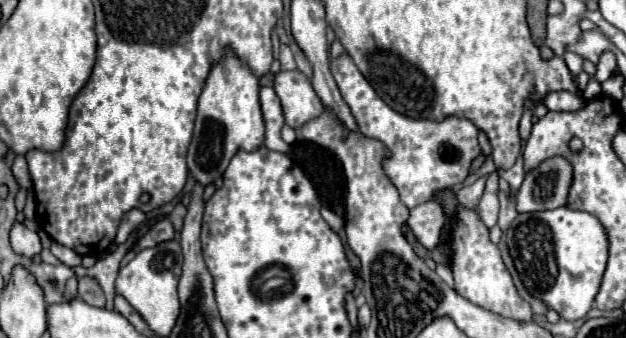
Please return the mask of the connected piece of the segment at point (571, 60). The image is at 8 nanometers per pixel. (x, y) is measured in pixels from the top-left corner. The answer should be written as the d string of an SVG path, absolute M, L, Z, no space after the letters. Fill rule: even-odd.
M565 52L563 60L565 60L565 64L567 64L569 72L573 72L575 76L583 72L583 62L585 62L585 58L583 58L583 56L579 56L579 54L575 54L575 52Z

